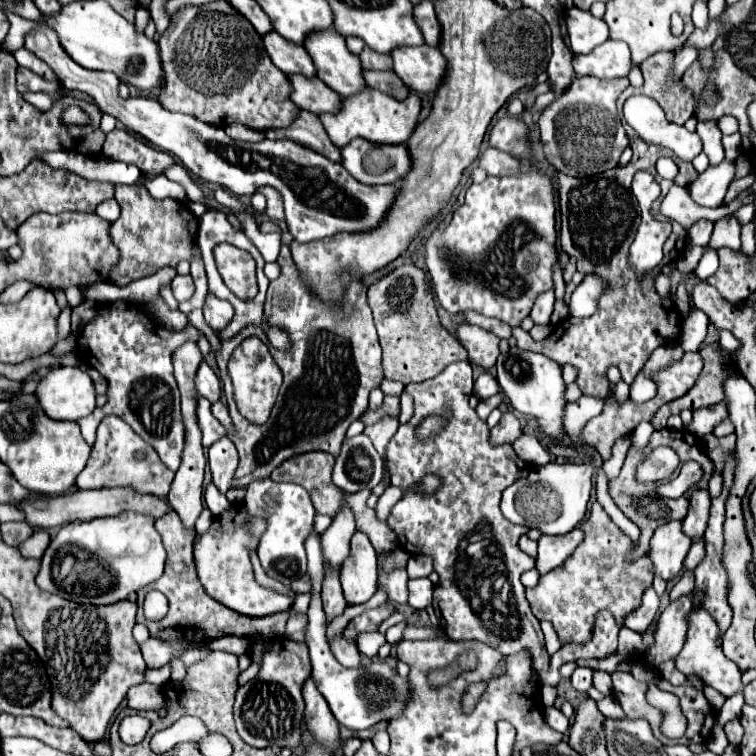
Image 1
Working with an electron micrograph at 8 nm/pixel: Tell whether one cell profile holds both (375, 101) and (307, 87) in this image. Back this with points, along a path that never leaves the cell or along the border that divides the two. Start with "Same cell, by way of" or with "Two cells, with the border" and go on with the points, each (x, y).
Two cells, with the border (320, 117), (322, 114), (337, 114), (338, 112), (340, 112), (340, 110), (342, 109), (343, 99)

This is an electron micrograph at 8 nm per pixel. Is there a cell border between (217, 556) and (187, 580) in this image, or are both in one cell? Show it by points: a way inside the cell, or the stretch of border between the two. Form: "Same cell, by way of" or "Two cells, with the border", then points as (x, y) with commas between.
Two cells, with the border (197, 535), (193, 545), (193, 555), (197, 575), (204, 590), (214, 600), (220, 601), (233, 611), (240, 612), (240, 614), (253, 617), (273, 614)

